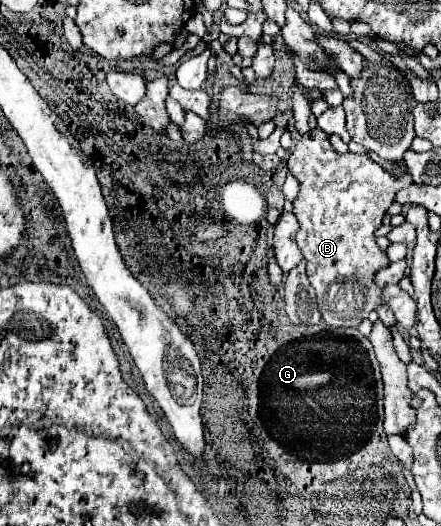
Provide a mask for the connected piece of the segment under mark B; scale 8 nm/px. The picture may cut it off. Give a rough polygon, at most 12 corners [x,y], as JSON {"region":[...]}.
{"region":[[317,127],[287,169],[323,321],[357,327],[387,304],[417,309],[375,229],[411,185],[367,155],[337,153]]}

